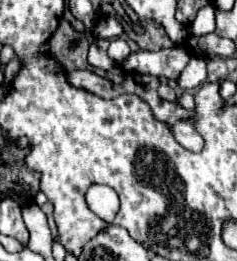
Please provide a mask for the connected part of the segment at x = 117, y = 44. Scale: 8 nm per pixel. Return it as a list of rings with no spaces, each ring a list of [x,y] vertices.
[[[121,38],[111,40],[111,46],[109,46],[109,58],[113,58],[113,62],[117,62],[117,64],[121,66],[121,62],[123,62],[129,54],[131,54],[131,50],[129,50],[129,46],[127,46],[125,40],[121,40]]]

